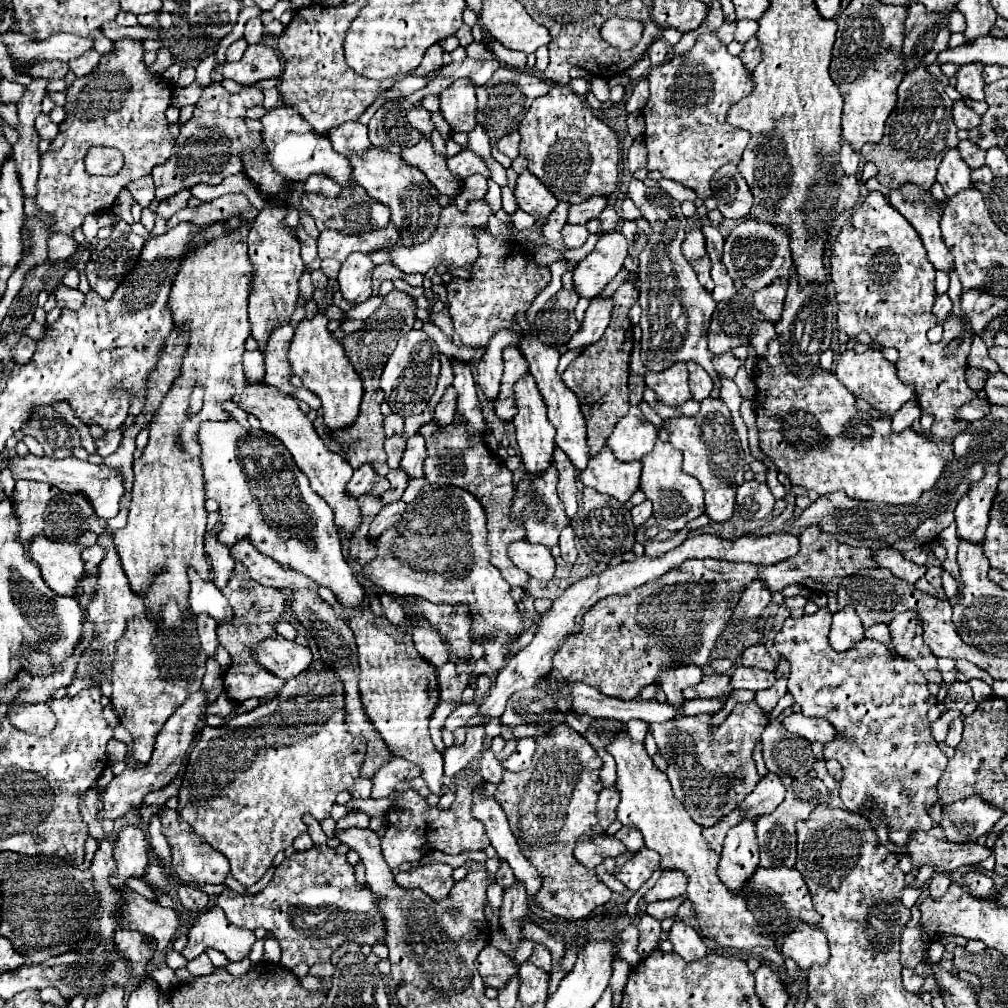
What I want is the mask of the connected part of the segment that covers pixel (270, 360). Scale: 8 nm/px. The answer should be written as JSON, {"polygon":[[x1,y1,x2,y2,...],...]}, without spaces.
{"polygon":[[283,324,283,326,275,328,267,340,265,350,261,350,263,358,265,358,265,384,269,384,289,396,295,394,295,386,291,384,293,370,287,360,293,330,295,328,291,328,291,324]]}

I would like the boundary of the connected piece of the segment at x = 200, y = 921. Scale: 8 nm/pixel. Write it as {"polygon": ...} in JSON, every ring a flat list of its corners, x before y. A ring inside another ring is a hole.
{"polygon":[[215,906,209,912,201,912,197,916,195,924,187,932,187,940,187,948,181,952,187,960,193,960,207,948,213,948,223,952,229,962,237,962,249,954,255,942,255,934,251,930,229,924,225,912]]}

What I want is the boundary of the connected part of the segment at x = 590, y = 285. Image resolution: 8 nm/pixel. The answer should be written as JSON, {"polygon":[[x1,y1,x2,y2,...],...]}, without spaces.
{"polygon":[[621,232,603,234,595,250,587,258,583,258,573,272,573,284,579,296,591,300,597,294,601,294,603,288,623,268,625,258,627,258,627,242,623,234]]}

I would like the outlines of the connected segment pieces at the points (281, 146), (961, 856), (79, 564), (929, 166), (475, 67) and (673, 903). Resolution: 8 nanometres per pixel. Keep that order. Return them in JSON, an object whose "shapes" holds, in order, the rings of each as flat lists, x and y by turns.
{"shapes":[[[277,106,261,118,263,122,263,144,267,146,267,158,275,172,283,174,291,182,303,182,311,174,325,174,345,186,351,180,351,166,345,156,337,154,327,136,317,134,305,118,297,114,291,106]],[[939,826,925,834,911,834,905,846,897,846,897,854,909,856,913,868,921,868,931,864,941,872,951,872,959,866,979,864,991,852,983,844,951,844,943,840,943,832]],[[37,534,29,544,29,556,39,566,41,578,55,594,63,596,73,596,79,588,85,570,81,550,79,544,59,544,45,538,45,534]],[[917,66,905,74,899,86,899,100,891,118,885,124,885,134,877,144,865,144,861,154,865,160,875,162,879,168,879,182,887,188,897,190,905,182,921,186,921,190,931,190,935,184,935,174,941,158,953,148,957,148,957,126,951,116,953,100,945,94,943,84,929,74,925,66]],[[467,58,463,62,451,62,449,66,441,68,439,76,451,76,451,78,471,78,477,86,483,86,485,82,489,82,489,78,493,76,493,72,501,66,501,62,497,58,487,58,487,60,473,60]],[[671,898,671,900,661,900,661,902,653,902,653,904,647,904,647,914,651,914,653,918,657,920,663,920,663,918,673,918,677,914,677,908,681,906,683,898]]]}

